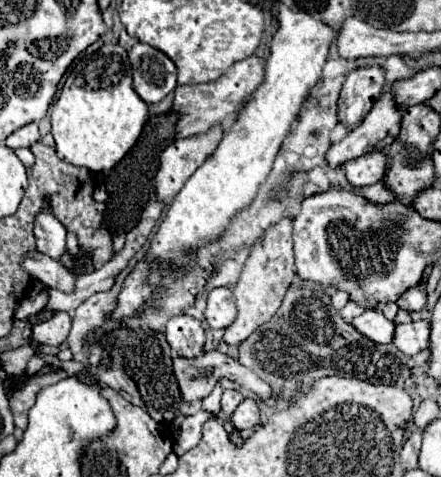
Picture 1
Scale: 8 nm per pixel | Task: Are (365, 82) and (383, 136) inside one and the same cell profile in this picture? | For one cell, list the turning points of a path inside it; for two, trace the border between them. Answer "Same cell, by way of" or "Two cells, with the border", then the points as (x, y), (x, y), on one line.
Two cells, with the border (350, 130), (356, 129), (363, 122), (371, 107), (375, 105), (386, 90)

